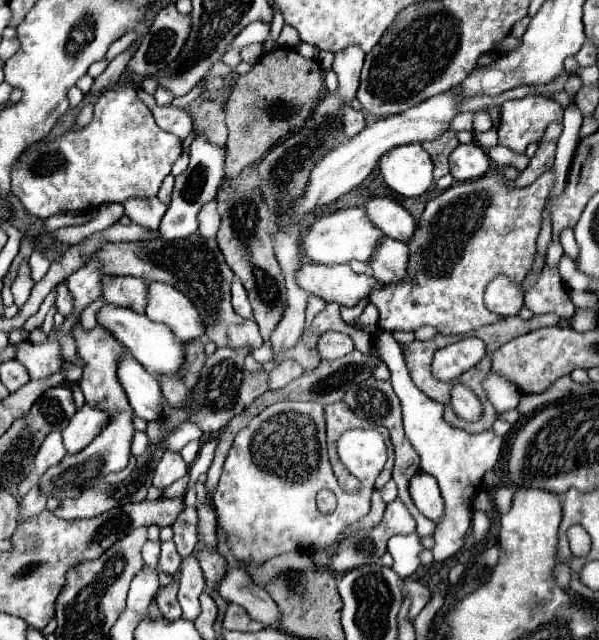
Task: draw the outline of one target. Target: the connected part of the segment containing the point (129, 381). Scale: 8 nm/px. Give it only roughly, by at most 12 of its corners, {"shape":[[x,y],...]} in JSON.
{"shape":[[132,355],[120,359],[118,379],[138,417],[156,421],[160,383]]}

